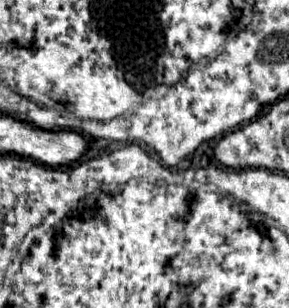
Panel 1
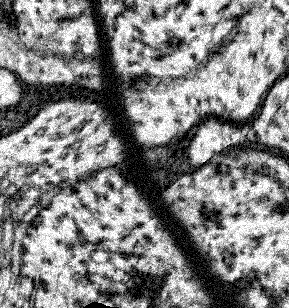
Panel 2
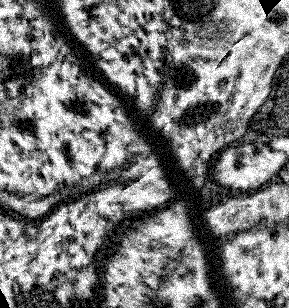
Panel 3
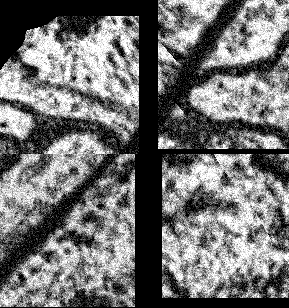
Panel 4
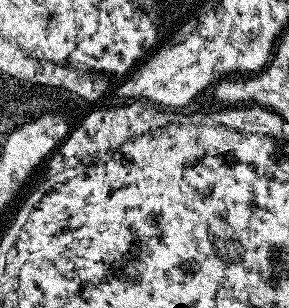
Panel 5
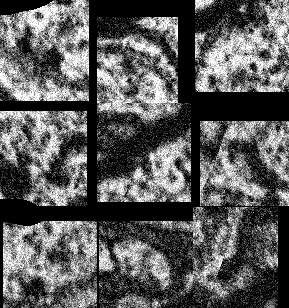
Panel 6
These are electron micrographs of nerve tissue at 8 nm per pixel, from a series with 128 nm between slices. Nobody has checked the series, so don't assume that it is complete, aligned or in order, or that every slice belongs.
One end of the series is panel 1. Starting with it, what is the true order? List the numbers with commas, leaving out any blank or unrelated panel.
1, 5, 2, 4, 3, 6

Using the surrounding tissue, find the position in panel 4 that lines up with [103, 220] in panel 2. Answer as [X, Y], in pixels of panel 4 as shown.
[79, 227]

